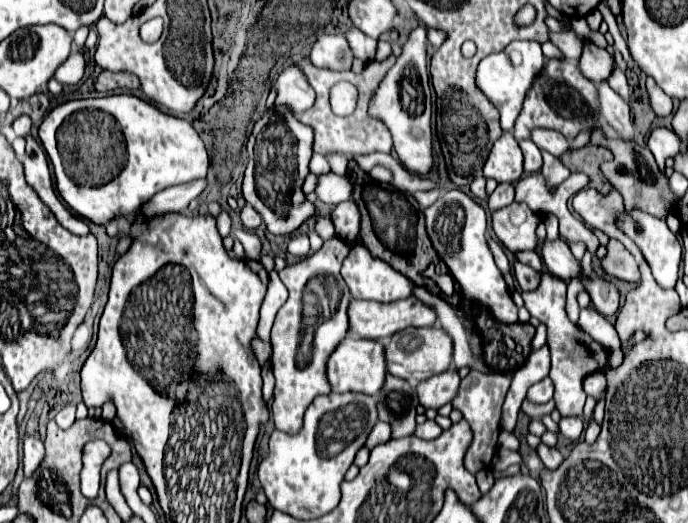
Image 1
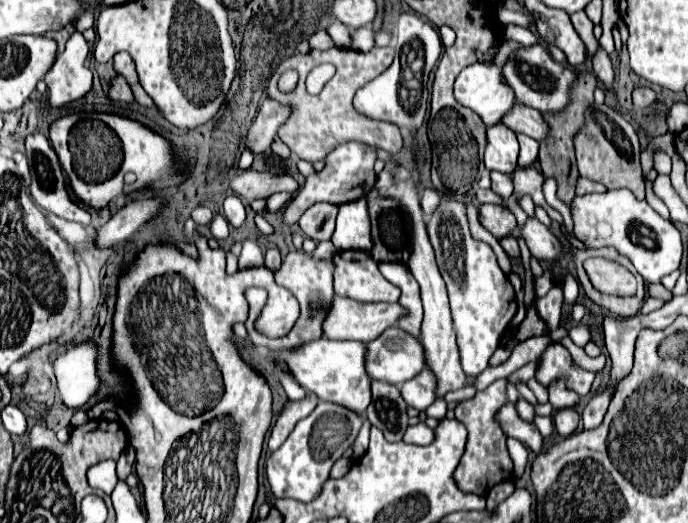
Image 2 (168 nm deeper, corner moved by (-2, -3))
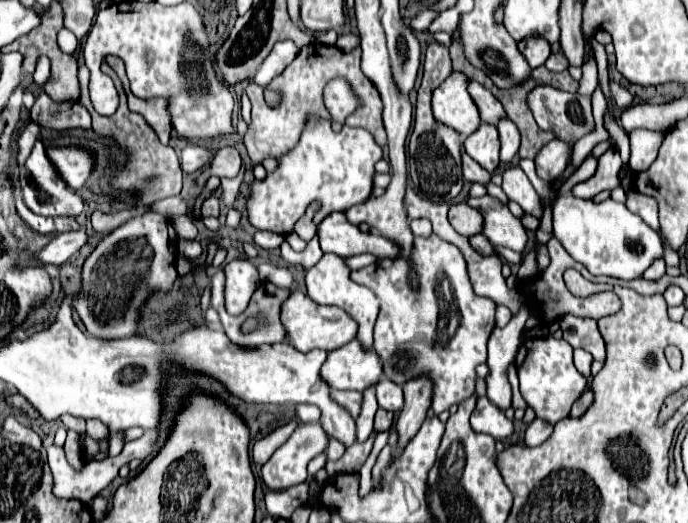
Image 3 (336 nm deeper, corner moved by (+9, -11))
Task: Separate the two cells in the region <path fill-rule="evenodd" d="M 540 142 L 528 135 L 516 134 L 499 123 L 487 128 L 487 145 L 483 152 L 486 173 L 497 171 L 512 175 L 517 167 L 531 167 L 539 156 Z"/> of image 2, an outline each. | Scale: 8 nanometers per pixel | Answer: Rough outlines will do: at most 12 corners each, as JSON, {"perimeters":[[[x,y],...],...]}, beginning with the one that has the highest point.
{"perimeters":[[[499,123],[487,128],[486,173],[512,175],[517,134]],[[517,134],[518,167],[531,167],[539,156],[540,142]]]}

